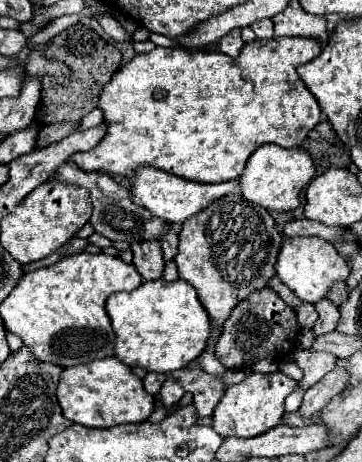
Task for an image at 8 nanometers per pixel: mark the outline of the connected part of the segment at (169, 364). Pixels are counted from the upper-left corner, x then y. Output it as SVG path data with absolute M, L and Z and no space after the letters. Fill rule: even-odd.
M152 280L152 282L142 282L132 292L116 292L106 300L106 312L108 312L108 318L110 318L112 330L116 334L114 356L130 368L140 366L148 372L174 372L174 370L180 370L204 352L208 336L210 336L208 314L202 308L200 300L196 298L194 286L190 286L184 280L176 280L176 282Z

